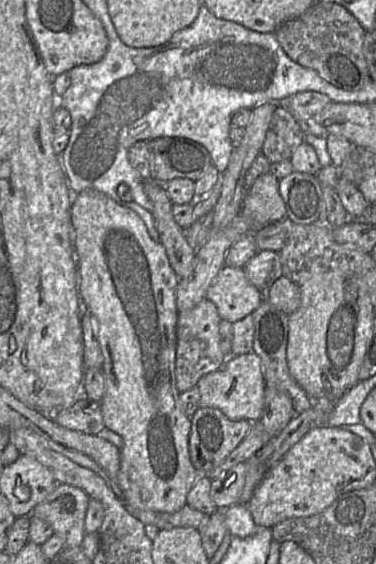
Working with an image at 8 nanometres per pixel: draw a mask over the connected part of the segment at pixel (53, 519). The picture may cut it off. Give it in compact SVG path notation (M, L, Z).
M57 484L29 517L35 516L49 523L65 540L65 547L78 547L86 534L85 517L90 499L81 488Z

